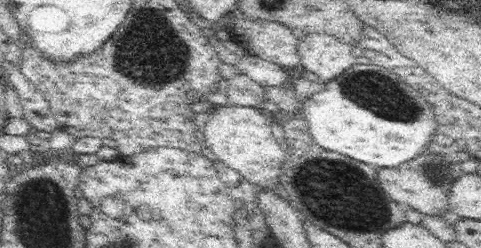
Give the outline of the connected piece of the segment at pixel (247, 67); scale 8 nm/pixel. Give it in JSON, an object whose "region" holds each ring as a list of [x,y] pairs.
{"region":[[[245,54],[237,66],[239,73],[249,76],[265,90],[283,86],[288,76],[285,69],[250,54]]]}

